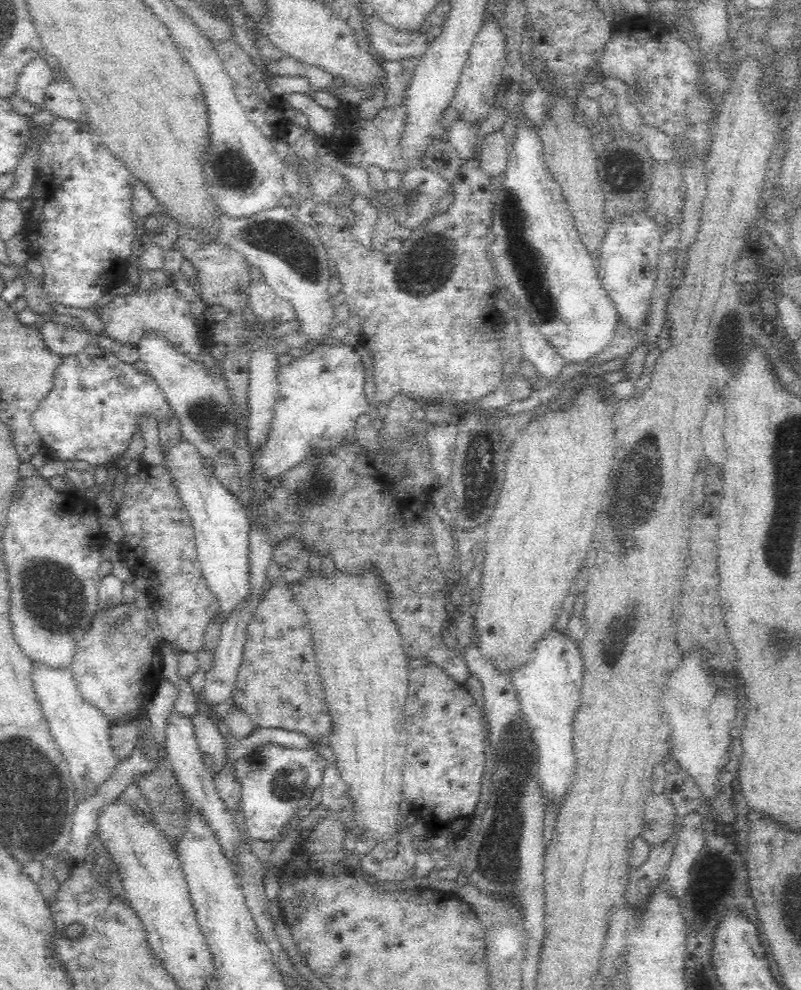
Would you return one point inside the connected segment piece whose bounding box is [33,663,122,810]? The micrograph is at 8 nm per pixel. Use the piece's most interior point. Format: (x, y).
(82, 732)

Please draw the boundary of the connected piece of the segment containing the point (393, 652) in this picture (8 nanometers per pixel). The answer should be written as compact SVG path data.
M335 572L331 577L312 578L306 575L302 582L289 586L309 620L313 652L317 659L318 679L324 693L328 711L328 747L334 756L338 779L345 785L344 802L338 805L320 805L309 817L299 819L297 831L315 829L321 821L334 821L345 830L348 841L357 837L363 846L359 853L370 852L382 844L390 843L401 831L402 812L407 807L404 765L408 756L406 718L406 688L409 668L406 655L400 648L401 638L390 622L390 615L382 610L382 591L362 572L362 576L348 576Z

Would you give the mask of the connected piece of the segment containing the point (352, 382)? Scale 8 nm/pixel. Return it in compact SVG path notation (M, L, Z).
M338 343L329 351L312 351L281 366L279 400L267 445L259 464L270 477L300 460L306 446L322 436L342 430L354 430L355 420L368 410L364 393L364 367L352 346Z

